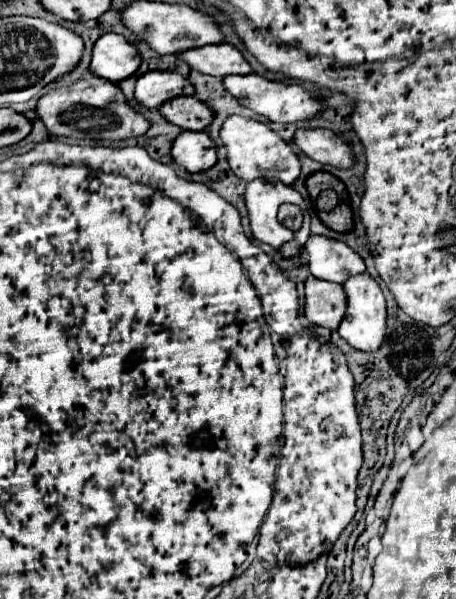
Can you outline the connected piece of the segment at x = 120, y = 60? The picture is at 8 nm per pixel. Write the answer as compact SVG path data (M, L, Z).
M104 34L96 40L88 72L114 84L132 76L140 66L138 50L118 34Z

